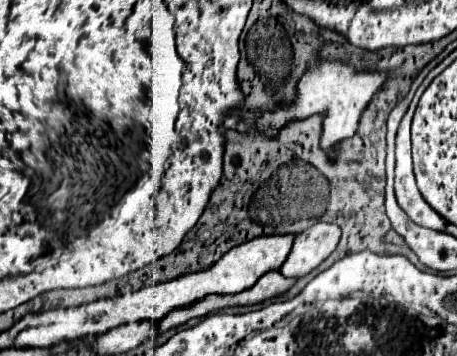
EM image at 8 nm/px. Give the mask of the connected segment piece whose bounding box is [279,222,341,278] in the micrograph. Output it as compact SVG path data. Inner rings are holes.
M317 222L311 228L297 234L291 254L281 266L281 274L289 278L301 278L317 268L339 244L341 228L329 222Z

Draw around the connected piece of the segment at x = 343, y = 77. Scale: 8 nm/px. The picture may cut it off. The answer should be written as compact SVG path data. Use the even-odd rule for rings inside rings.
M313 60L309 70L303 74L303 78L299 82L299 96L297 96L295 104L291 104L289 108L279 108L275 112L267 112L257 122L257 128L267 136L275 136L277 130L281 126L285 126L287 122L301 120L301 118L307 118L317 112L325 114L325 110L327 110L329 114L325 114L325 120L323 120L321 144L323 144L323 148L327 148L331 152L333 144L355 134L363 108L369 104L371 96L383 86L385 78L387 76L383 72L355 72L351 66L347 66L343 62Z

